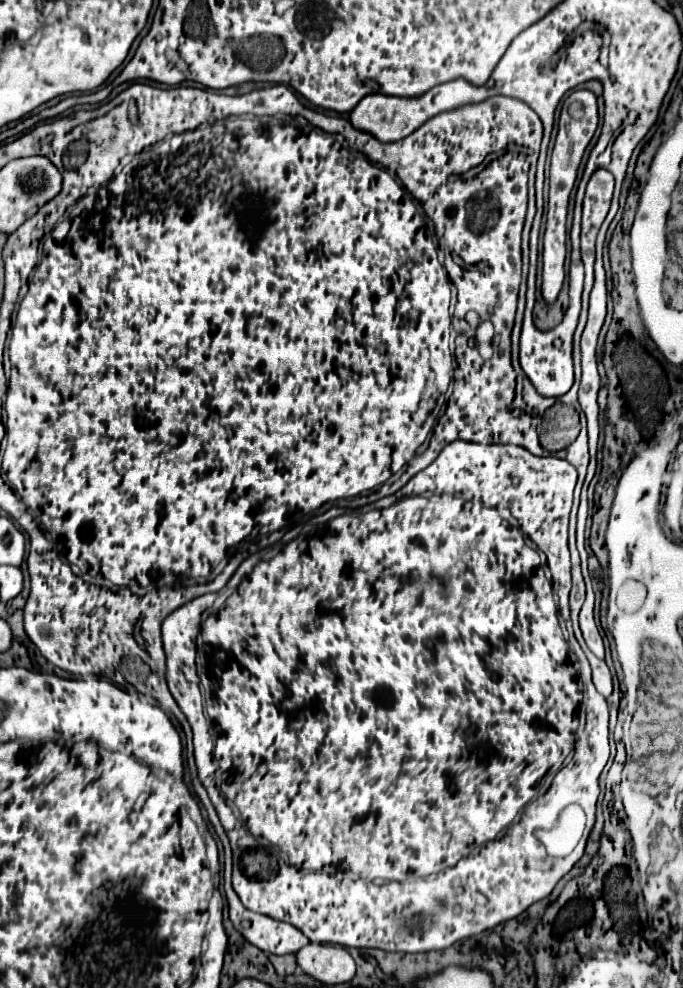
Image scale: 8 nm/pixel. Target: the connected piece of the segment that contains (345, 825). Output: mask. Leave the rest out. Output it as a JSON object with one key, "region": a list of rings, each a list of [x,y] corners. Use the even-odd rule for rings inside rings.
{"region":[[[456,440],[456,442],[452,442],[452,444],[448,444],[448,446],[446,446],[446,448],[444,448],[444,450],[442,450],[442,452],[440,452],[440,456],[438,456],[438,458],[436,458],[436,460],[434,460],[434,462],[432,462],[432,464],[430,464],[430,466],[428,466],[428,468],[426,468],[426,470],[424,470],[424,472],[418,472],[418,474],[416,474],[416,476],[414,476],[414,478],[412,478],[412,480],[410,480],[410,482],[408,482],[408,484],[406,484],[406,486],[404,486],[404,488],[402,488],[402,490],[400,490],[400,492],[396,492],[396,494],[392,494],[392,496],[388,496],[388,498],[382,498],[382,500],[378,500],[378,502],[374,502],[374,504],[368,504],[368,506],[362,506],[362,508],[356,508],[356,510],[342,510],[342,512],[340,512],[340,514],[338,514],[338,512],[336,512],[336,508],[334,508],[334,510],[330,510],[330,512],[326,512],[326,514],[322,514],[322,516],[314,516],[314,518],[312,518],[312,520],[310,520],[310,522],[308,522],[308,524],[306,524],[306,526],[304,526],[304,528],[302,528],[302,532],[300,532],[300,536],[296,536],[296,538],[294,538],[294,540],[290,540],[290,542],[288,542],[288,544],[286,544],[286,546],[284,546],[284,548],[282,548],[282,550],[280,550],[280,552],[278,552],[278,554],[276,554],[276,556],[252,556],[252,558],[248,558],[248,560],[246,560],[246,562],[244,562],[244,564],[240,564],[240,568],[238,568],[238,570],[236,570],[236,574],[234,574],[234,576],[232,576],[232,578],[230,578],[230,582],[228,582],[228,584],[226,584],[226,586],[224,586],[224,588],[222,588],[222,590],[220,590],[220,592],[218,592],[218,594],[220,594],[220,596],[218,596],[218,598],[216,598],[216,600],[214,600],[214,594],[204,594],[204,596],[202,596],[202,598],[194,598],[194,600],[190,600],[190,602],[188,602],[188,604],[184,604],[184,606],[182,606],[182,608],[178,608],[178,610],[174,610],[174,612],[172,612],[172,614],[170,614],[170,616],[168,616],[168,618],[166,618],[166,620],[164,620],[164,624],[162,624],[162,640],[164,640],[164,652],[166,652],[166,666],[168,666],[168,668],[166,668],[166,680],[168,680],[168,688],[170,688],[170,692],[172,692],[172,696],[174,696],[174,698],[176,698],[176,702],[178,702],[178,706],[180,706],[180,708],[182,708],[182,712],[184,712],[184,714],[186,714],[186,716],[188,716],[188,722],[190,722],[190,726],[192,726],[192,733],[193,733],[193,746],[194,746],[194,757],[195,757],[195,761],[196,761],[196,766],[198,766],[198,777],[199,777],[199,779],[200,779],[200,782],[202,782],[202,784],[204,784],[204,788],[206,788],[206,790],[208,790],[208,796],[210,796],[210,800],[212,800],[212,804],[214,804],[214,808],[216,808],[216,812],[217,812],[217,815],[218,815],[218,816],[220,816],[220,822],[222,822],[222,826],[224,826],[224,830],[226,830],[226,834],[228,834],[228,838],[230,838],[230,844],[232,844],[232,854],[234,854],[234,872],[232,872],[232,884],[234,884],[234,890],[236,890],[236,894],[238,894],[238,896],[240,896],[240,900],[242,900],[242,904],[244,904],[244,906],[246,906],[246,908],[248,908],[248,910],[252,910],[252,912],[258,912],[258,914],[266,914],[266,916],[270,916],[270,918],[276,918],[276,920],[280,920],[280,922],[288,922],[288,924],[292,924],[292,926],[296,926],[296,928],[298,928],[298,930],[302,930],[302,932],[304,932],[304,934],[306,934],[306,938],[308,938],[308,940],[310,940],[310,942],[318,942],[318,944],[342,944],[342,946],[348,946],[348,948],[350,948],[350,946],[356,946],[356,948],[380,948],[380,950],[388,950],[388,952],[430,952],[430,950],[442,950],[442,948],[448,948],[448,946],[452,946],[452,944],[454,944],[454,942],[458,942],[458,940],[464,940],[464,924],[468,924],[468,932],[472,932],[472,936],[474,936],[474,934],[482,934],[482,932],[486,932],[486,930],[490,930],[490,928],[494,928],[494,926],[498,926],[498,924],[500,924],[500,922],[506,922],[506,920],[510,920],[510,918],[516,918],[516,916],[520,916],[520,914],[522,914],[522,912],[524,912],[524,910],[526,910],[526,908],[528,908],[528,906],[532,906],[532,904],[534,904],[534,902],[538,902],[538,900],[542,900],[542,898],[546,898],[546,896],[548,896],[548,894],[550,894],[550,892],[552,892],[552,890],[554,890],[554,886],[556,886],[556,884],[558,884],[558,880],[560,880],[560,878],[562,878],[562,876],[566,876],[566,874],[568,874],[568,872],[570,872],[570,870],[564,870],[564,868],[562,868],[562,866],[566,866],[566,868],[570,868],[570,866],[574,866],[574,864],[576,864],[576,862],[578,862],[578,860],[580,860],[580,856],[582,856],[582,850],[580,850],[580,849],[581,849],[581,848],[580,848],[580,846],[579,846],[579,845],[578,845],[578,844],[579,844],[579,843],[580,843],[580,842],[582,842],[582,844],[584,844],[584,842],[586,842],[586,840],[588,840],[588,834],[590,834],[590,830],[592,830],[592,826],[594,826],[594,823],[595,823],[595,819],[596,819],[596,800],[598,800],[598,794],[600,794],[600,788],[598,788],[598,776],[600,776],[600,772],[602,772],[602,768],[604,768],[604,766],[606,766],[606,762],[608,762],[608,756],[610,756],[610,746],[608,746],[608,706],[606,706],[606,700],[604,700],[604,698],[602,698],[602,696],[600,696],[600,694],[598,694],[598,692],[596,692],[596,690],[594,690],[594,688],[588,688],[588,690],[584,690],[584,696],[582,696],[582,688],[584,688],[584,684],[582,684],[582,680],[580,680],[580,676],[578,676],[578,674],[576,674],[576,670],[574,670],[574,666],[572,666],[572,662],[570,662],[570,658],[568,658],[568,642],[566,642],[566,640],[564,640],[564,634],[562,634],[562,628],[560,628],[560,622],[558,622],[558,606],[560,606],[560,614],[562,614],[562,618],[564,618],[564,620],[566,620],[566,622],[568,622],[568,618],[570,618],[570,616],[568,616],[568,614],[570,614],[570,612],[568,612],[568,592],[570,592],[570,556],[554,556],[554,554],[546,554],[546,558],[548,558],[548,568],[550,568],[550,572],[552,572],[552,582],[550,582],[550,580],[548,580],[548,578],[546,578],[546,574],[544,574],[544,570],[542,570],[542,564],[540,564],[540,556],[506,556],[506,532],[510,532],[510,530],[512,530],[512,532],[514,532],[514,530],[520,530],[520,532],[522,532],[522,522],[524,522],[524,524],[528,524],[528,506],[526,506],[526,504],[544,504],[544,528],[568,528],[568,516],[570,516],[570,508],[572,508],[572,494],[574,494],[574,486],[576,486],[576,480],[578,480],[578,472],[576,472],[576,468],[574,468],[574,466],[572,466],[572,464],[568,464],[568,462],[566,462],[566,460],[562,460],[562,458],[556,458],[556,456],[548,456],[548,458],[540,458],[540,456],[534,456],[534,454],[530,454],[530,452],[528,452],[528,450],[526,450],[526,448],[520,448],[520,446],[506,446],[506,444],[472,444],[472,442],[464,442],[464,440]],[[206,608],[208,608],[208,610],[210,610],[210,614],[208,614],[208,618],[206,618],[206,622],[204,622],[204,624],[202,624],[202,640],[204,640],[204,644],[206,644],[206,646],[208,646],[208,670],[210,670],[210,674],[208,674],[208,676],[210,676],[210,688],[212,688],[212,692],[210,692],[210,694],[208,694],[208,696],[206,696],[206,712],[208,712],[208,716],[210,716],[210,722],[212,722],[212,724],[210,724],[210,722],[206,722],[206,726],[204,726],[204,716],[202,716],[202,702],[204,702],[204,698],[202,698],[202,694],[201,694],[201,693],[200,693],[200,688],[199,688],[199,683],[200,683],[200,680],[199,680],[199,677],[198,677],[198,674],[196,674],[196,660],[195,660],[195,658],[196,658],[196,639],[197,639],[197,636],[198,636],[198,635],[199,635],[199,633],[200,633],[200,616],[202,616],[202,612],[204,612],[204,610],[206,610]],[[578,704],[584,704],[584,716],[586,716],[586,724],[584,724],[584,730],[582,730],[582,732],[580,732],[580,734],[578,734],[578,732],[576,732],[576,728],[578,728]],[[574,736],[576,736],[576,750],[574,750],[574,756],[572,756],[572,760],[570,760],[570,762],[568,762],[568,764],[566,764],[566,766],[564,766],[564,768],[560,768],[560,770],[558,770],[558,772],[556,772],[556,774],[554,774],[554,780],[552,780],[552,784],[550,784],[550,788],[548,788],[548,790],[546,790],[546,794],[542,794],[542,796],[540,796],[540,798],[536,798],[536,800],[534,800],[534,796],[536,796],[536,794],[538,794],[538,788],[540,788],[540,782],[542,782],[542,778],[544,778],[544,768],[542,768],[542,764],[562,764],[562,762],[564,762],[564,760],[566,760],[566,756],[568,756],[568,754],[570,754],[570,752],[572,752],[572,748],[574,748]],[[492,738],[498,738],[498,744],[494,744],[494,742],[492,742]],[[484,742],[486,742],[486,744],[488,744],[488,742],[492,742],[492,744],[490,744],[490,746],[492,746],[492,748],[494,748],[494,754],[488,754],[488,750],[490,750],[490,748],[484,748],[484,750],[482,750],[482,746],[484,746]],[[474,746],[476,746],[476,748],[480,748],[480,750],[482,750],[482,754],[486,754],[486,756],[488,756],[488,758],[486,758],[486,768],[484,768],[484,766],[480,766],[480,758],[478,758],[478,756],[476,756],[476,754],[474,754]],[[570,804],[580,804],[580,806],[582,806],[582,810],[584,810],[584,812],[586,812],[586,818],[588,818],[588,822],[586,822],[586,820],[585,820],[585,818],[584,818],[584,815],[583,815],[583,814],[584,814],[584,812],[581,812],[581,811],[582,811],[582,810],[574,810],[574,811],[573,811],[573,810],[566,810],[566,823],[565,823],[565,818],[560,818],[560,819],[559,819],[559,816],[560,816],[560,812],[562,812],[562,808],[566,808],[566,806],[570,806]],[[520,810],[522,810],[522,818],[520,818],[520,822],[516,822],[516,824],[512,824],[512,820],[514,820],[514,818],[516,818],[516,814],[518,814],[518,812],[520,812]],[[542,824],[545,824],[545,833],[541,833],[541,834],[542,834],[542,835],[541,835],[541,842],[543,842],[543,843],[544,843],[544,846],[542,846],[542,844],[532,844],[532,836],[534,836],[534,830],[536,830],[536,828],[540,828],[540,826],[542,826]]]}

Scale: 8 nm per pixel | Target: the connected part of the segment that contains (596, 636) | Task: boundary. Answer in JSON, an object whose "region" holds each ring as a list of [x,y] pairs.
{"region":[[[588,582],[586,584],[586,602],[580,610],[580,628],[582,628],[582,634],[584,634],[584,640],[588,644],[588,648],[598,656],[598,658],[604,658],[604,644],[602,644],[602,636],[596,628],[596,622],[594,622],[594,590],[592,590],[592,584]]]}

